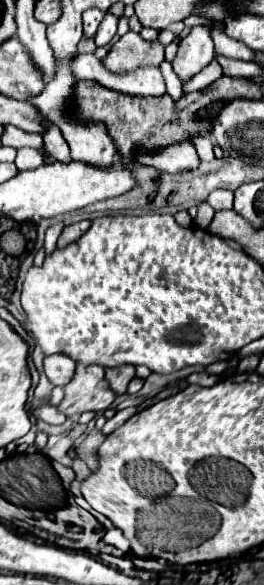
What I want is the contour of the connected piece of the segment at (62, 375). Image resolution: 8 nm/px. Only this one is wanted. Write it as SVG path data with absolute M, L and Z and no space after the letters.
M53 353L53 355L47 355L43 359L43 367L45 367L45 375L49 377L49 381L53 385L59 385L63 387L63 383L69 381L69 377L73 375L73 359L65 353Z

